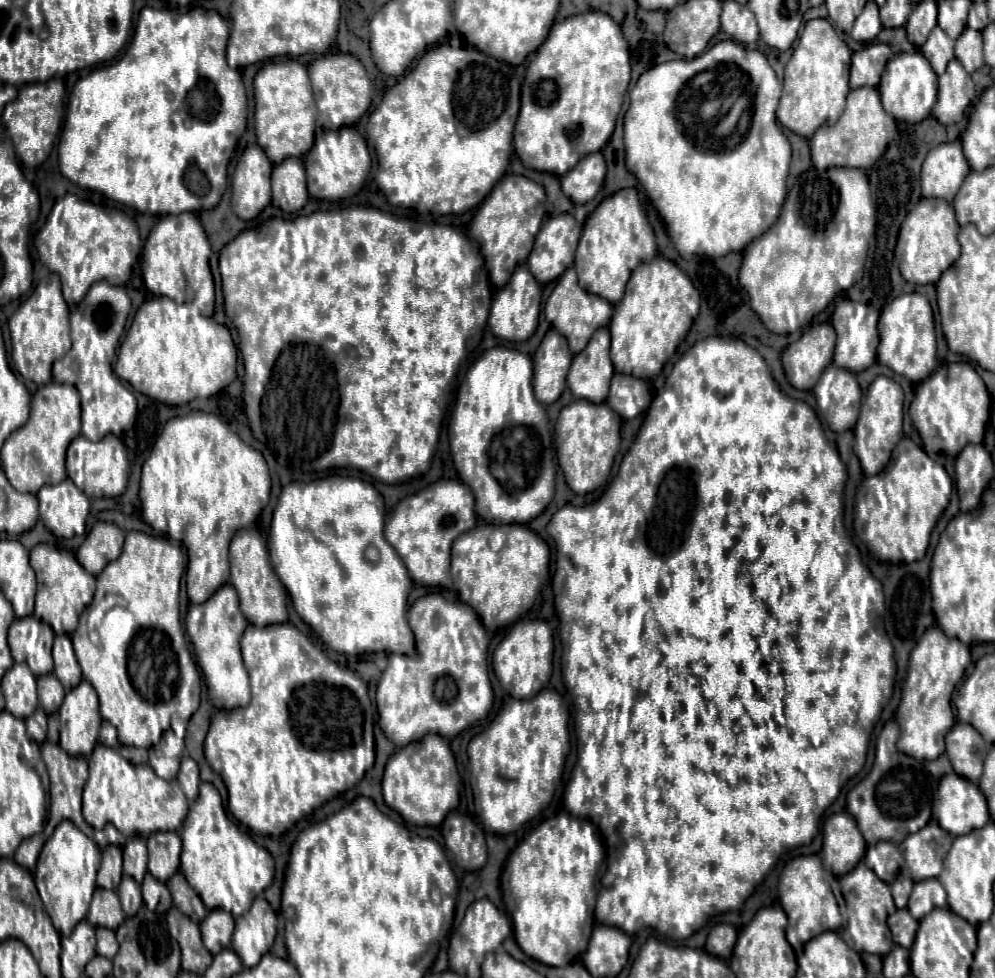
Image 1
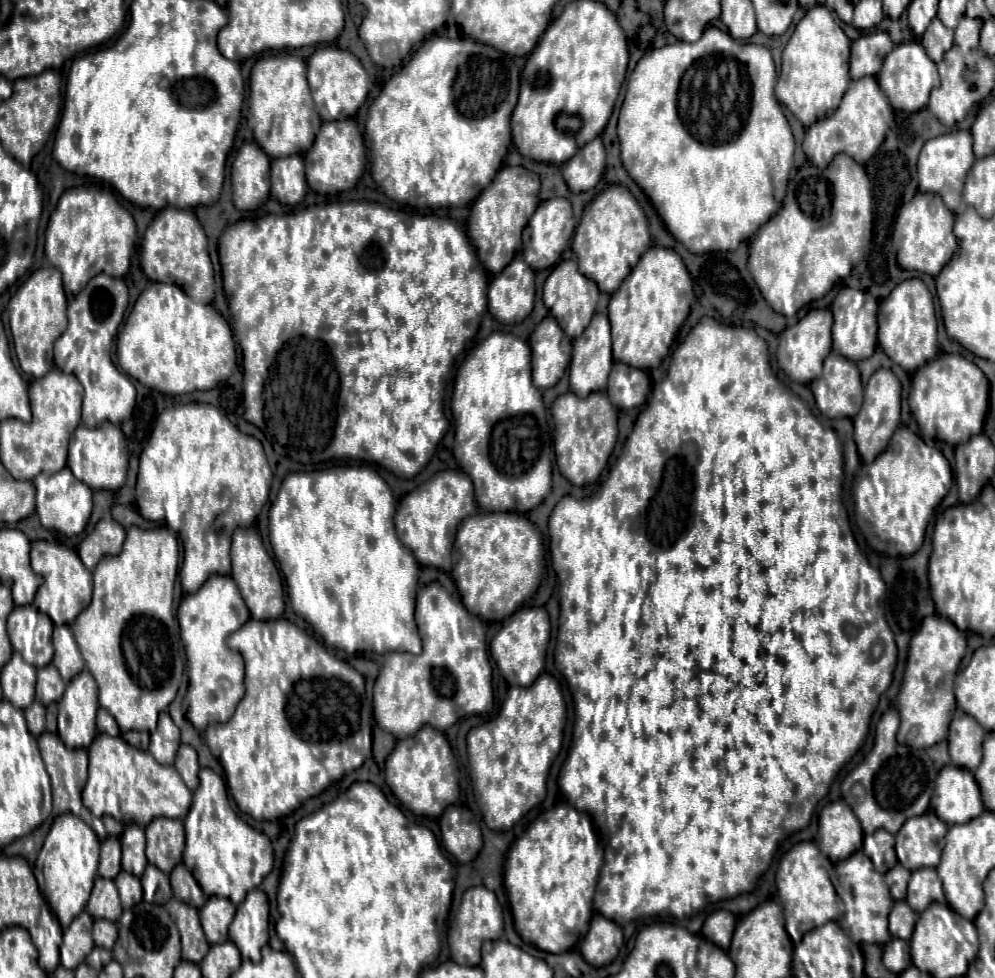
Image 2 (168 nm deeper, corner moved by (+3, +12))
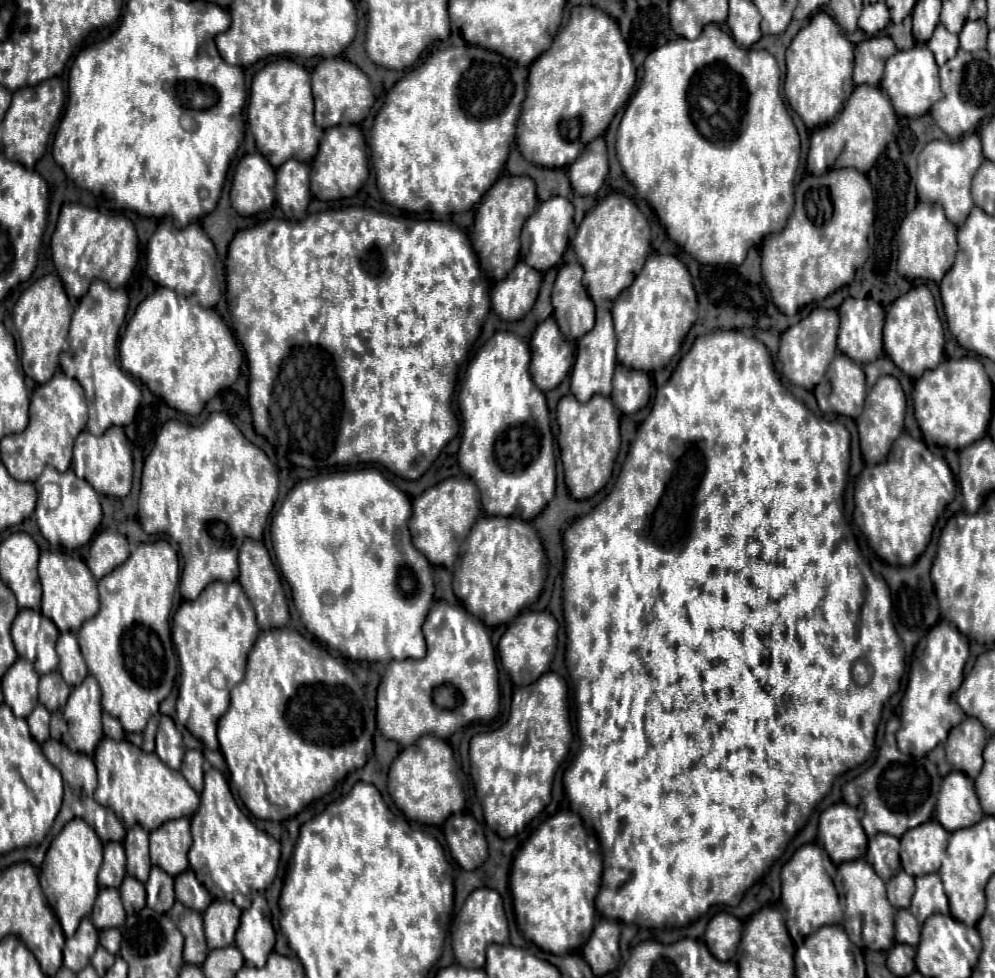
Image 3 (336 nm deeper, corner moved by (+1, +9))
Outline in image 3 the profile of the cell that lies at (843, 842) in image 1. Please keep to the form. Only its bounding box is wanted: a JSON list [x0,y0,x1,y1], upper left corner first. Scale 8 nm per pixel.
[816,801,866,865]

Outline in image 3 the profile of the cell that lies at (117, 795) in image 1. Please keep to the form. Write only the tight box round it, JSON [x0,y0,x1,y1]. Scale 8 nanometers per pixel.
[94,739,200,831]

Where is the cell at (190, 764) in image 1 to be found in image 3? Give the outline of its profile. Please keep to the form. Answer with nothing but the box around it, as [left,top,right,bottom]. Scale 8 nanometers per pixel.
[180,749,204,793]

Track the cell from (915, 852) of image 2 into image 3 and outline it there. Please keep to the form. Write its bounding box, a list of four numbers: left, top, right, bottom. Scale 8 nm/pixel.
[900,821,950,877]

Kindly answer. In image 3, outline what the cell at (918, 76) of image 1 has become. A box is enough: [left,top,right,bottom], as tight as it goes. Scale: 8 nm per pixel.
[880,45,944,117]

